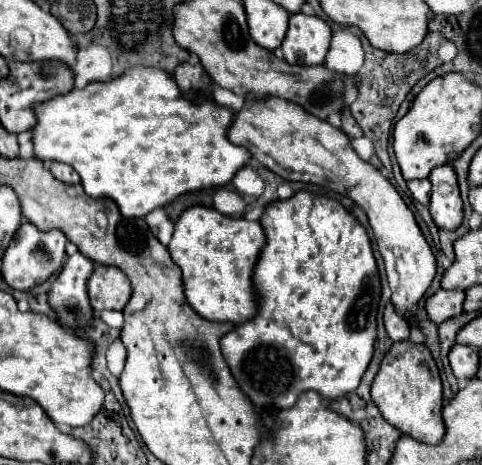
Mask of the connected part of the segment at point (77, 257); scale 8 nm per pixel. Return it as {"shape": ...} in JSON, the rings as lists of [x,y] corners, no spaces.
{"shape":[[[74,253],[68,257],[58,279],[52,283],[48,303],[58,313],[60,323],[64,327],[84,327],[94,317],[86,291],[86,283],[92,275],[92,269],[94,263],[88,257],[84,257],[82,253]]]}

